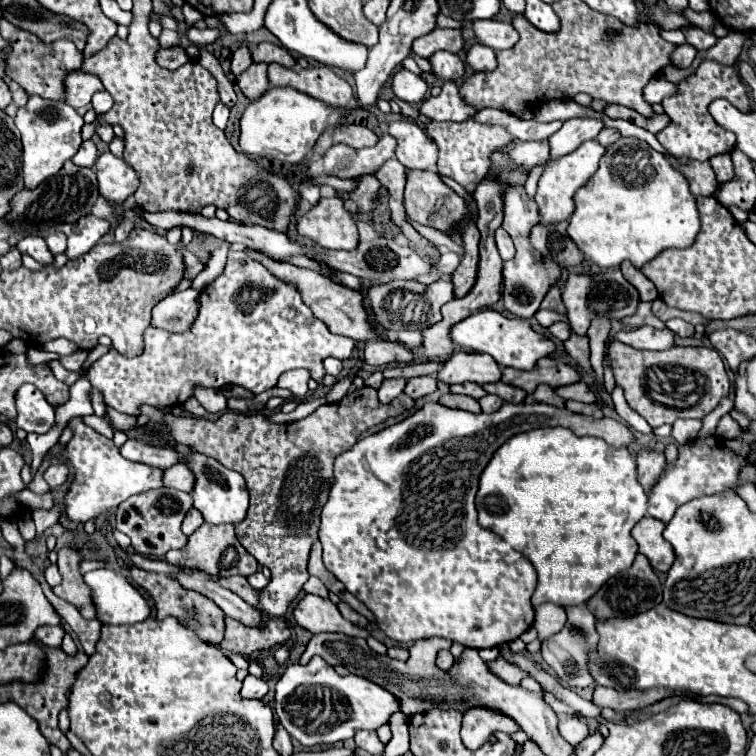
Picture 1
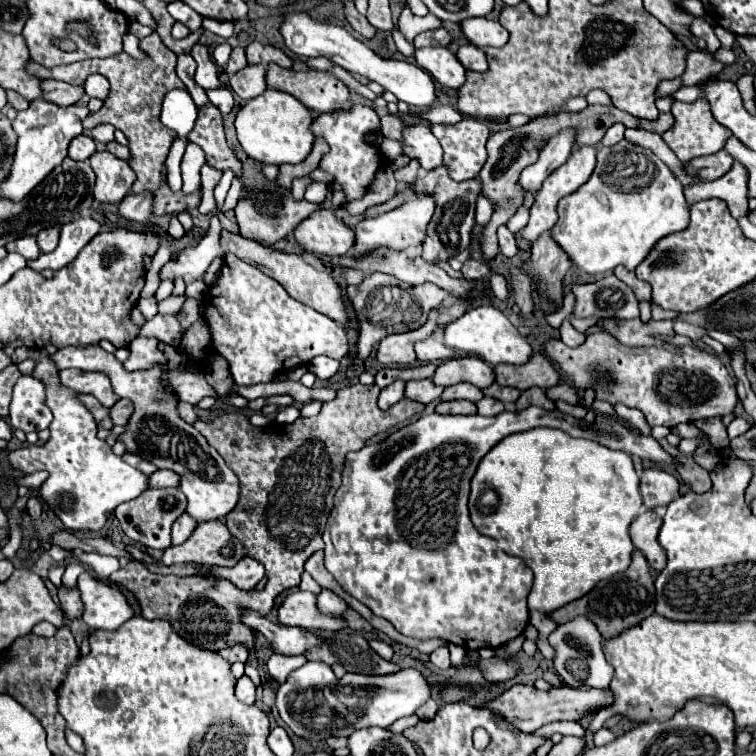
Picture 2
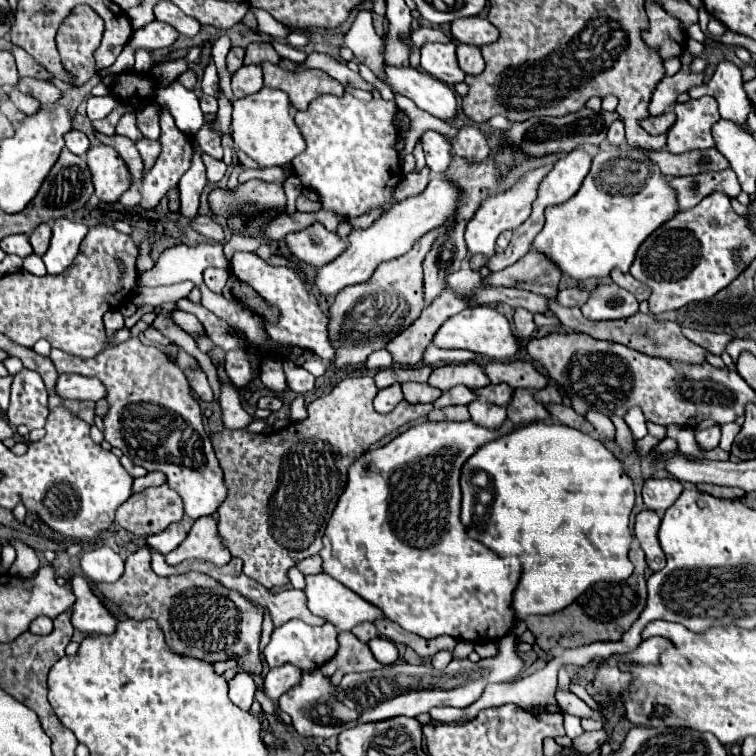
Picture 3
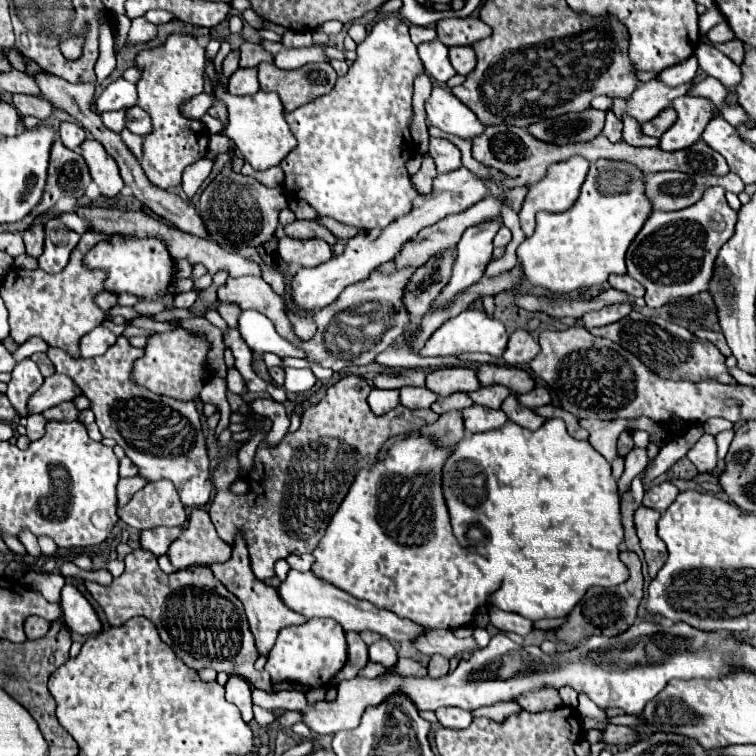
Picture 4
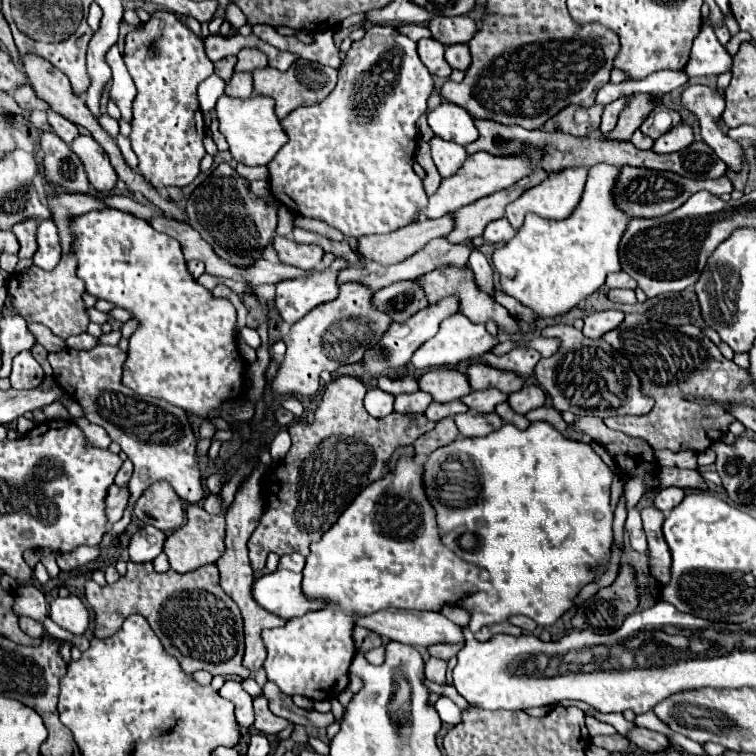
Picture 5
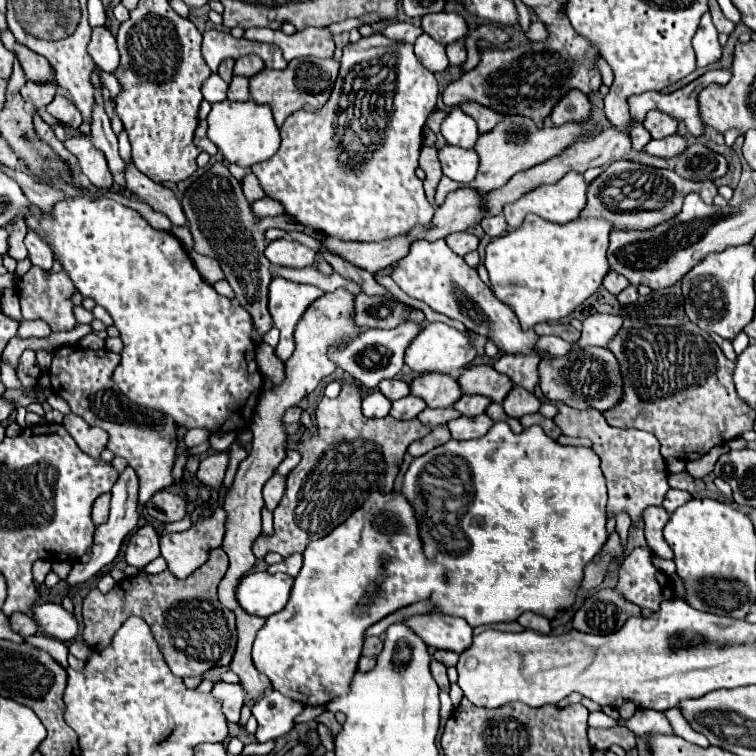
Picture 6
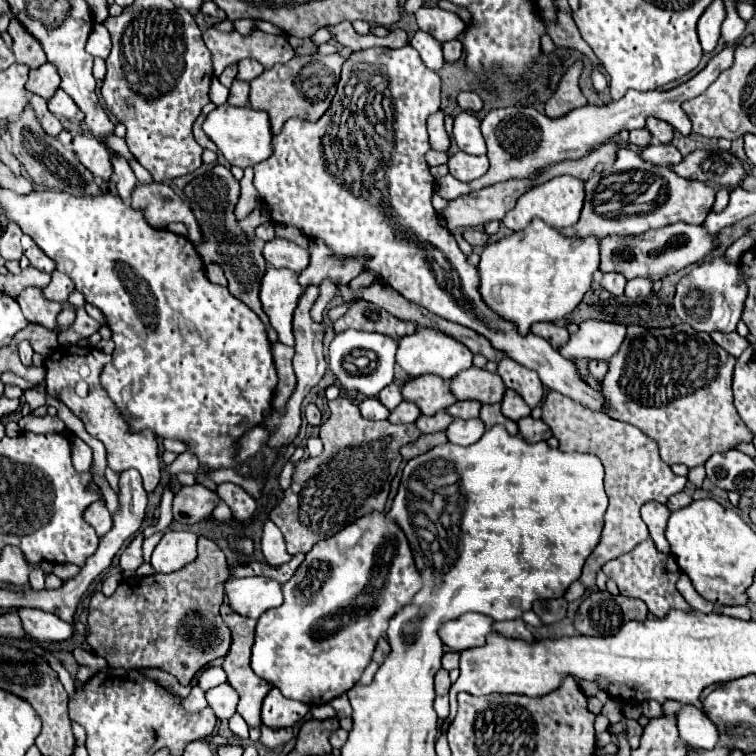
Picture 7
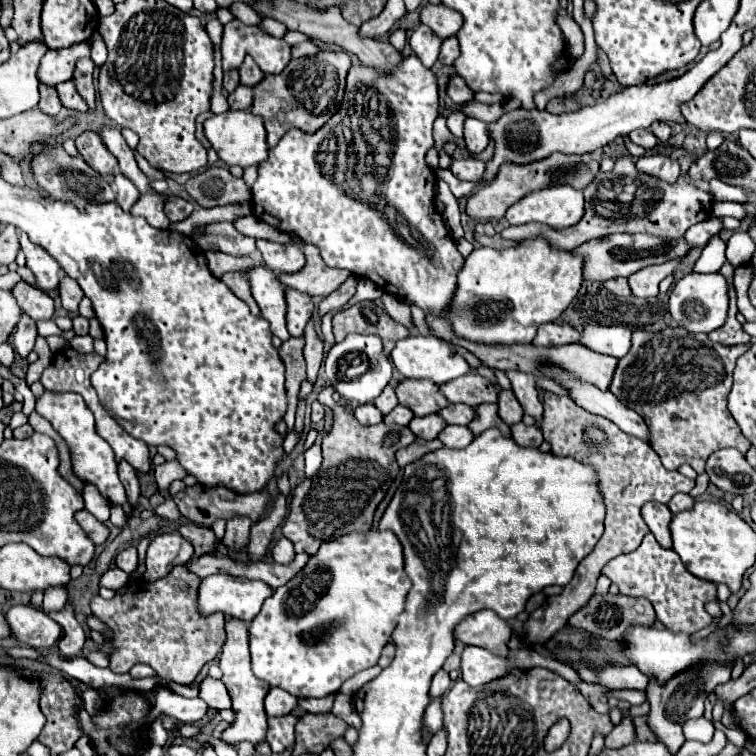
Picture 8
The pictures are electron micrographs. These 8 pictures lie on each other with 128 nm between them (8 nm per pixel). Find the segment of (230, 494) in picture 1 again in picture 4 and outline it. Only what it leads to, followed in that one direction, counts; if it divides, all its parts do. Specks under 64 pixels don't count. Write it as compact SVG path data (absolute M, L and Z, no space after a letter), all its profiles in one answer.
M120 336L106 354L96 358L74 360L60 348L50 348L48 356L56 372L70 376L90 398L102 436L114 438L116 444L124 448L126 456L140 468L142 478L172 480L182 504L188 508L200 508L210 502L210 460L196 402L158 396L136 384L132 380L132 370L134 360L142 358L140 348L134 348L126 336Z

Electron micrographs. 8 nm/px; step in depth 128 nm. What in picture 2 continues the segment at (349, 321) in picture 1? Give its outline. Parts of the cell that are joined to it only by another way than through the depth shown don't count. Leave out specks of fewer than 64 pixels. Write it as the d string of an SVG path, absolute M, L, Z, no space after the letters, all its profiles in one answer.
M222 230L222 248L226 248L228 252L234 252L242 260L246 260L248 264L258 266L264 274L278 280L286 288L286 292L290 296L294 296L298 302L314 308L316 312L322 312L322 314L330 316L334 322L338 322L342 326L348 326L344 292L342 292L340 284L328 272L312 268L302 256L294 256L294 254L286 254L286 252L272 252L258 242L252 242L248 238L240 236L240 234L232 234L232 232L226 232L226 230Z

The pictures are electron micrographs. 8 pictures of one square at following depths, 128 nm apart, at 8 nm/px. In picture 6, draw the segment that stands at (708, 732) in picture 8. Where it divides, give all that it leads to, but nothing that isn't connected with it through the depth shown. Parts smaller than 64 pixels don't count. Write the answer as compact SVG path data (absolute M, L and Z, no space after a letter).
M678 708L667 710L664 714L666 714L666 718L670 720L670 724L672 724L672 728L674 728L674 734L682 736L682 738L684 738L686 742L690 742L690 744L698 744L698 746L702 746L702 748L708 748L708 746L710 746L710 742L706 740L704 734L698 734L698 732L694 732L694 730L690 728L690 724L684 720L684 716L682 716L682 712L680 712Z

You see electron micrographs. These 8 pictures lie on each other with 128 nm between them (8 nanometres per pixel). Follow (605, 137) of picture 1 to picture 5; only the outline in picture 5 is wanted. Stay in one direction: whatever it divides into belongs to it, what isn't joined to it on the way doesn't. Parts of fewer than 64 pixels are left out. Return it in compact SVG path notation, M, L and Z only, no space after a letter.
M620 98L608 106L604 106L604 114L602 114L602 124L600 124L600 132L602 134L608 134L614 130L616 126L616 120L618 120L618 114L622 112L622 108L626 106L626 98Z

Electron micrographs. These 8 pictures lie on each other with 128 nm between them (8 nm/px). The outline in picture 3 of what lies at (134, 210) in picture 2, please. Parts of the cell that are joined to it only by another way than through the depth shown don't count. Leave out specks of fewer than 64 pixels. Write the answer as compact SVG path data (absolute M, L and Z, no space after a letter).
M162 110L160 114L160 130L162 154L158 156L152 170L144 176L138 190L142 196L138 206L144 210L156 208L156 204L166 196L166 192L178 186L178 180L190 168L192 138L176 128L174 120L166 110Z

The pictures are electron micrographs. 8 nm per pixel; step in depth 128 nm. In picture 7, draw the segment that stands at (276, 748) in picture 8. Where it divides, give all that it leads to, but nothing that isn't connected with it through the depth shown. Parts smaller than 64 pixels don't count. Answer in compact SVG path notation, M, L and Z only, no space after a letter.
M262 726L262 734L260 734L260 742L268 748L276 748L286 744L292 738L292 728L282 728L282 730L270 730L266 726Z

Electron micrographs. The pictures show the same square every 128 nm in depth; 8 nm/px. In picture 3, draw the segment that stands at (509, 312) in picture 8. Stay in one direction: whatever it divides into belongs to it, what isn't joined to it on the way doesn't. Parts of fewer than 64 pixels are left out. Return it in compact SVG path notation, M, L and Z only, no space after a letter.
M606 146L594 156L580 190L570 200L546 208L546 224L532 248L552 258L574 280L604 278L612 268L628 272L646 236L658 230L664 220L672 220L678 210L674 188L642 150Z

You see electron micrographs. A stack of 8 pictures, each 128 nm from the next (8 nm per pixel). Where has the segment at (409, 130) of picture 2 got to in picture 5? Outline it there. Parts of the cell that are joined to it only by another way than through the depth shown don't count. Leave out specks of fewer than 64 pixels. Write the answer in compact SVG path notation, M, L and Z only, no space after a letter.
M434 136L430 140L430 148L432 148L432 160L434 160L442 178L448 178L448 176L456 174L460 170L460 166L464 164L464 160L468 158L464 146L442 140L438 136Z

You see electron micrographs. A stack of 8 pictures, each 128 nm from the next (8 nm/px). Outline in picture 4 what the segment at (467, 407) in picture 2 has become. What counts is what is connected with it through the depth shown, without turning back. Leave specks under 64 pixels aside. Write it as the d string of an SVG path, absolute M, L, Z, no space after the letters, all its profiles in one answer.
M444 412L434 424L428 424L420 430L422 434L434 436L442 446L452 448L464 436L464 420L460 412Z

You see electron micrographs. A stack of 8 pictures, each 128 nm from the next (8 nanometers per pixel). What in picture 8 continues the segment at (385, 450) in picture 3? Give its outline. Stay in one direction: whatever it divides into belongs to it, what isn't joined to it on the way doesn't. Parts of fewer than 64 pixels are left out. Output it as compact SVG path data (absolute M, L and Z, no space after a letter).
M368 530L326 542L306 562L302 572L274 590L260 614L250 622L250 652L256 678L290 692L296 698L324 698L336 694L356 672L374 666L390 640L396 616L404 610L410 578L404 572L402 544L394 532Z

